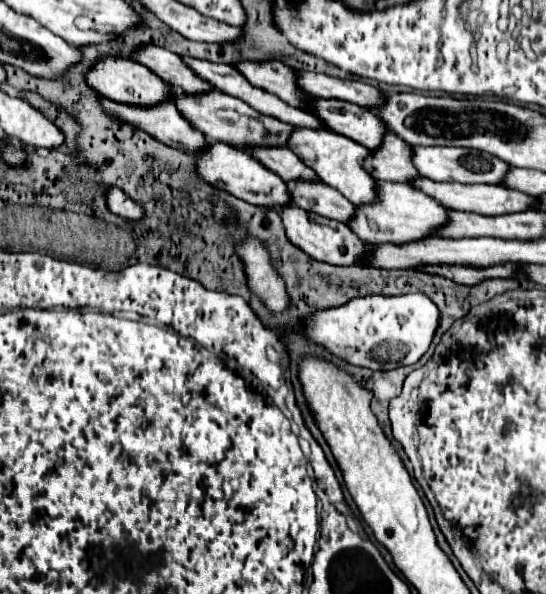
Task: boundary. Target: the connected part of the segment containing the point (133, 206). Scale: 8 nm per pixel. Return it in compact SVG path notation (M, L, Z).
M110 188L108 192L108 208L110 212L130 218L130 220L138 220L142 218L142 208L138 208L138 204L134 200L130 200L122 190L118 188Z

